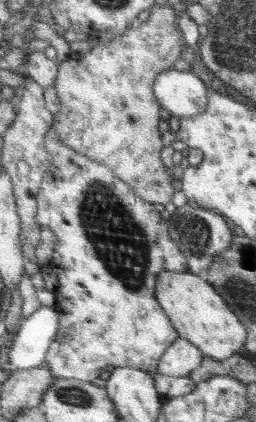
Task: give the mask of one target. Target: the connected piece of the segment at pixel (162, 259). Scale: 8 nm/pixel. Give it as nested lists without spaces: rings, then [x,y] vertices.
[[[56,130],[47,131],[45,145],[51,154],[51,167],[39,189],[36,221],[40,227],[48,226],[57,239],[49,266],[58,278],[53,308],[58,314],[60,327],[45,359],[52,375],[92,382],[104,369],[128,366],[151,374],[166,400],[190,395],[198,387],[190,376],[174,377],[159,372],[163,353],[180,337],[171,318],[159,304],[155,287],[159,273],[184,273],[188,269],[185,255],[172,241],[166,231],[166,221],[156,211],[158,207],[140,198],[110,166],[64,145]]]

